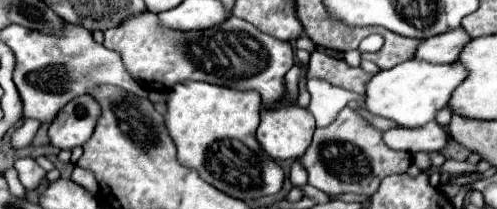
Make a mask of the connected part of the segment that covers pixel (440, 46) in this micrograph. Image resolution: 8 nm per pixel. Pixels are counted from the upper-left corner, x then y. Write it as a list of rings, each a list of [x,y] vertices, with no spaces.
[[[459,27],[457,31],[449,31],[449,35],[435,35],[433,39],[425,39],[415,49],[415,59],[427,61],[427,63],[453,63],[457,55],[461,53],[461,47],[469,43],[469,35],[465,35],[465,29]]]

